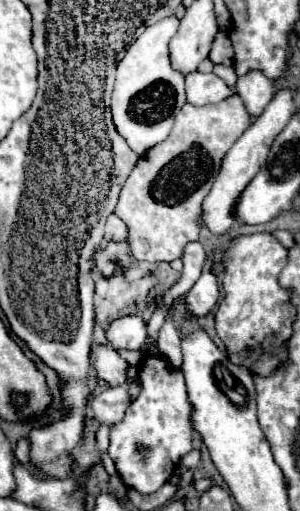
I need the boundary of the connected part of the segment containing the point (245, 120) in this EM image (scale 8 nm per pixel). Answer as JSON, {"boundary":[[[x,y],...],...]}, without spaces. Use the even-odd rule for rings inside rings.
{"boundary":[[[234,93],[218,103],[204,107],[184,105],[166,141],[146,151],[126,179],[116,215],[128,225],[130,251],[136,261],[172,263],[188,241],[196,241],[202,229],[202,201],[214,185],[222,165],[222,155],[250,127],[250,115],[242,99]]]}

